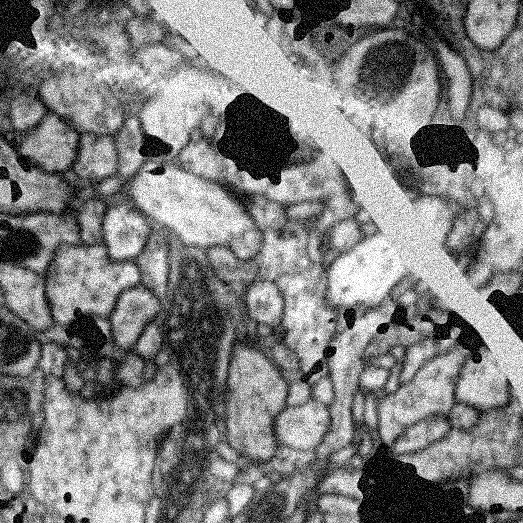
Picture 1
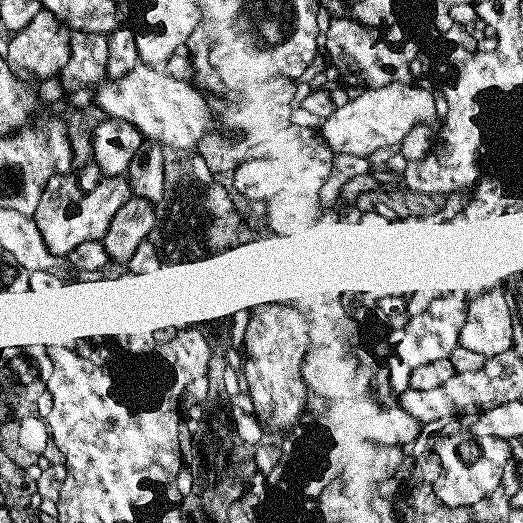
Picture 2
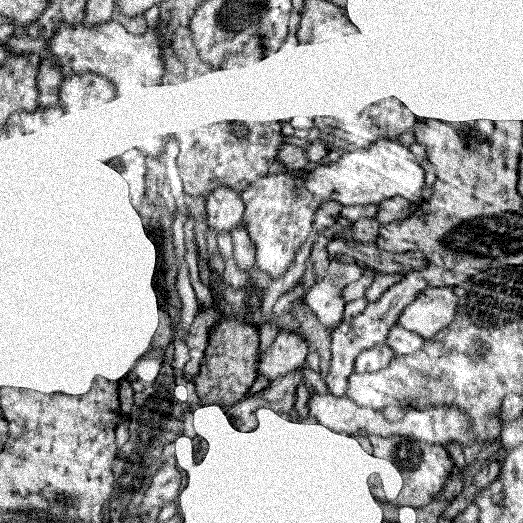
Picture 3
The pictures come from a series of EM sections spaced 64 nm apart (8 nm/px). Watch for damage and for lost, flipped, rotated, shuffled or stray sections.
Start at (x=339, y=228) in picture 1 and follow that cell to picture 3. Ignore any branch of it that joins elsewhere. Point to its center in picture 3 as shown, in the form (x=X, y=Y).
(x=291, y=157)

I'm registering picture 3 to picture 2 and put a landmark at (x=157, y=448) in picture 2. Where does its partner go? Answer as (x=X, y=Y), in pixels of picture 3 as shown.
(x=98, y=406)

